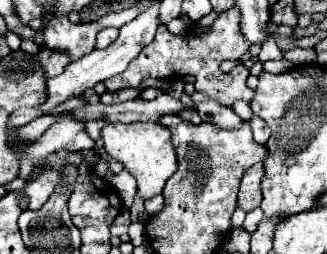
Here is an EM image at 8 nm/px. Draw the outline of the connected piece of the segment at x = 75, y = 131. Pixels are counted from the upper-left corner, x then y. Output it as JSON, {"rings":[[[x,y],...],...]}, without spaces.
{"rings":[[[63,116],[57,120],[59,122],[49,126],[49,130],[37,142],[33,142],[21,152],[19,164],[21,164],[23,180],[27,180],[33,166],[51,152],[57,152],[57,150],[73,152],[73,150],[93,150],[95,148],[95,142],[85,130],[85,120],[79,120],[75,116]]]}

